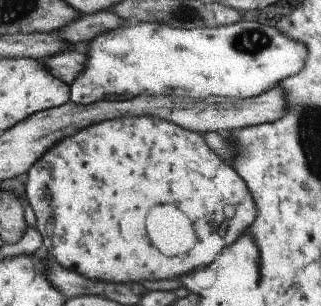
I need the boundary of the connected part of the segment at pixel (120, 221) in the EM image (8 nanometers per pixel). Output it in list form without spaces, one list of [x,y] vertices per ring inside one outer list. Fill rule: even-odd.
[[[126,116],[102,121],[83,128],[46,151],[24,177],[25,203],[32,206],[37,229],[49,256],[64,268],[74,270],[90,280],[108,282],[140,282],[178,278],[194,268],[208,266],[223,248],[229,247],[248,229],[257,217],[253,196],[245,180],[225,163],[203,139],[203,135],[184,130],[154,118]],[[156,204],[188,204],[186,212],[192,218],[198,242],[188,254],[166,258],[148,242],[144,220]]]

